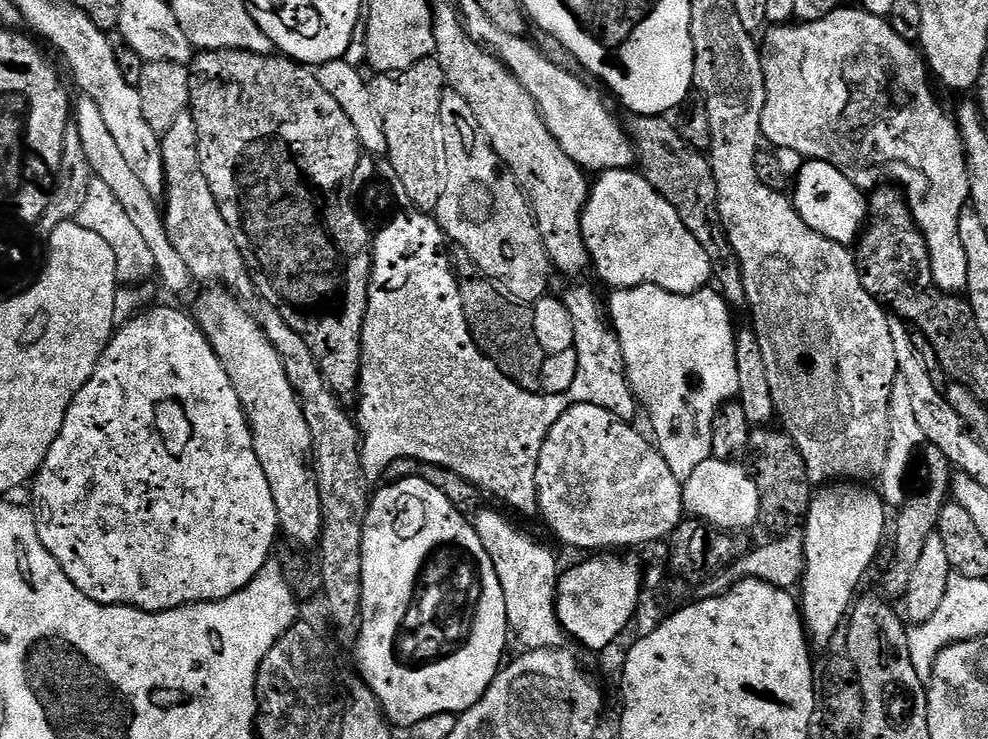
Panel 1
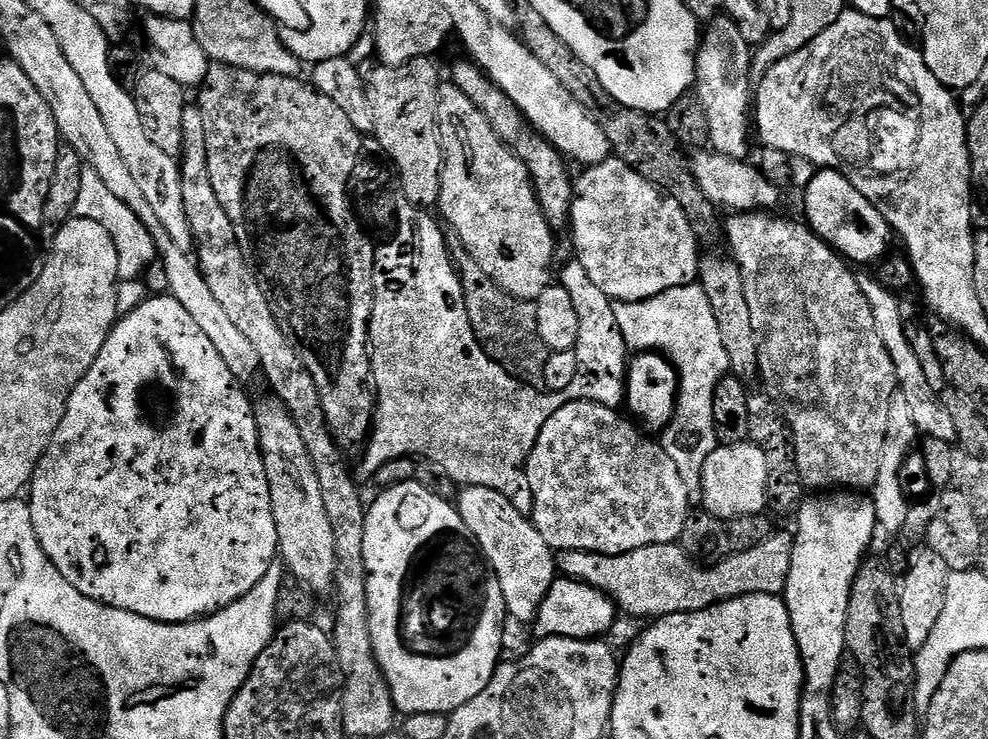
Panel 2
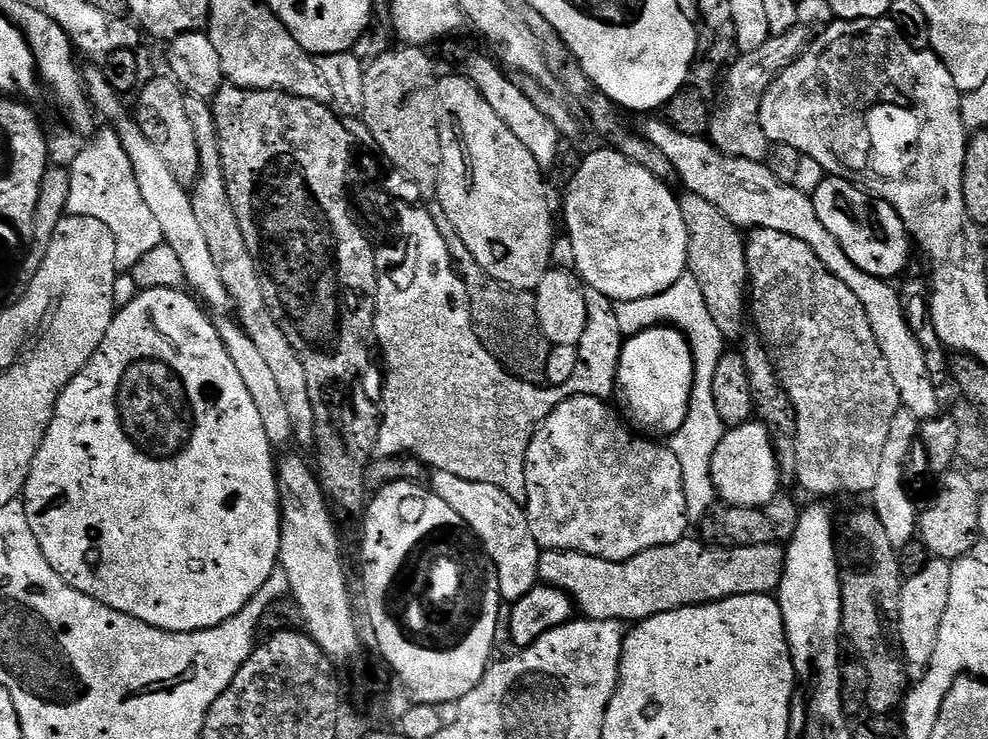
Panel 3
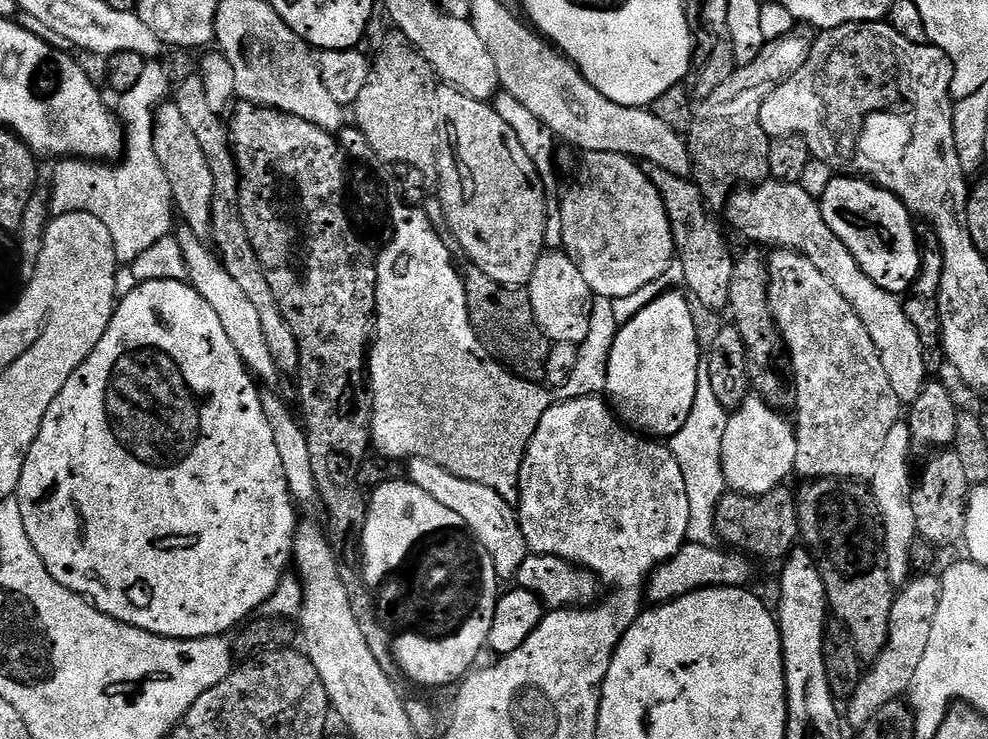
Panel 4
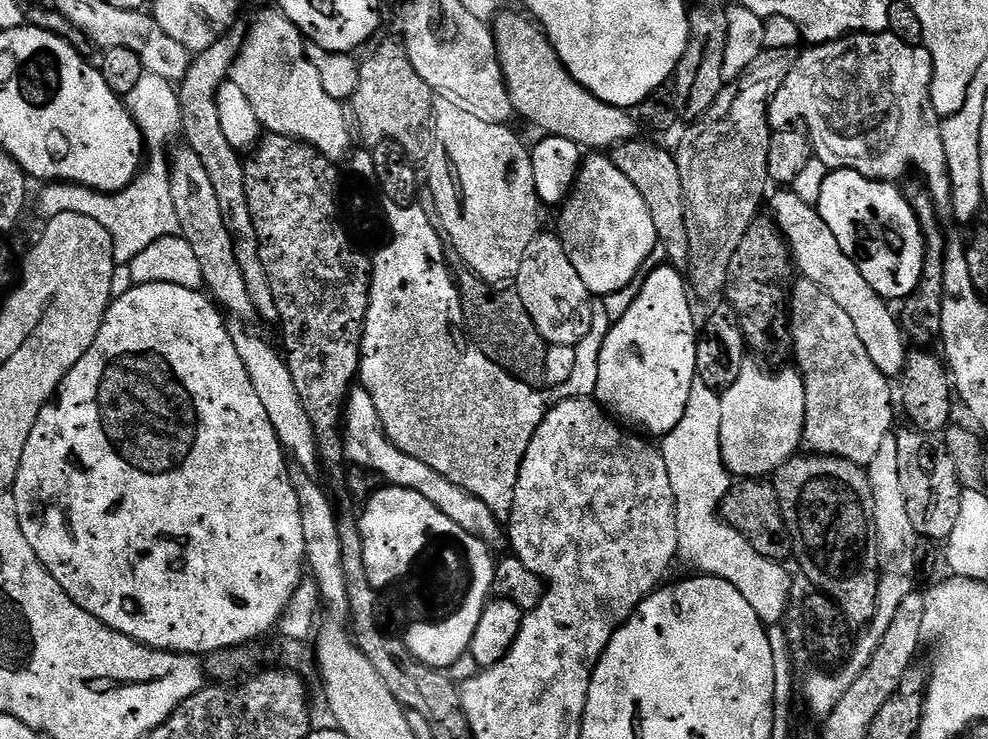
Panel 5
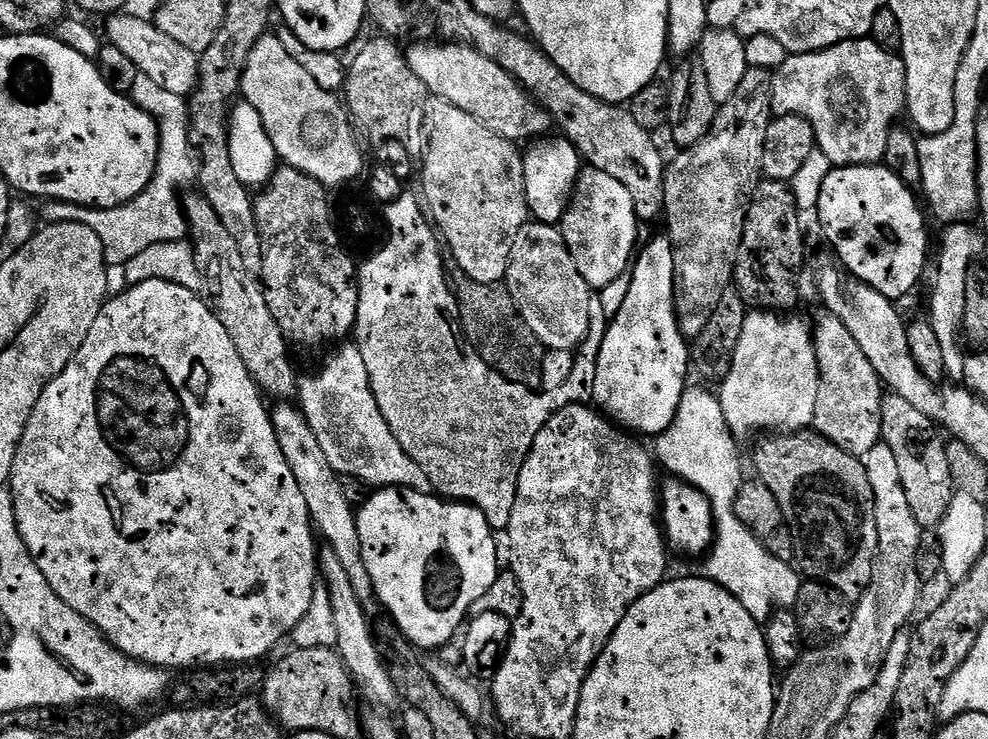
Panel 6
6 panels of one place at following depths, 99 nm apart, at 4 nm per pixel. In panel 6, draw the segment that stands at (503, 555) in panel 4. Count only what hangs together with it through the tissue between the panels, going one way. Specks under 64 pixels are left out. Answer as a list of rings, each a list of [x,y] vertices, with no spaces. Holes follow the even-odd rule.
[[[344,342],[333,352],[336,353],[313,376],[305,380],[303,377],[298,384],[298,407],[310,422],[310,430],[314,430],[330,466],[340,476],[356,478],[377,489],[409,488],[431,493],[433,486],[422,474],[422,466],[398,446],[398,438],[394,438],[386,418],[382,418],[382,410],[378,410],[360,349],[355,343]]]

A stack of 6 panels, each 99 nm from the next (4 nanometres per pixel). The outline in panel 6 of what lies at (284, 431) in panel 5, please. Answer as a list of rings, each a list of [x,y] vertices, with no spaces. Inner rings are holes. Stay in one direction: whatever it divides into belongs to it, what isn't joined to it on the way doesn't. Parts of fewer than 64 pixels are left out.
[[[280,402],[275,406],[277,408],[273,407],[270,412],[274,434],[278,438],[278,446],[282,446],[282,454],[286,454],[286,462],[290,462],[290,471],[294,474],[294,482],[298,482],[298,490],[302,490],[302,498],[306,498],[306,506],[310,510],[310,518],[318,531],[319,539],[330,550],[334,550],[334,555],[342,561],[342,567],[350,578],[350,586],[354,586],[358,602],[365,606],[375,605],[376,591],[370,582],[366,562],[362,562],[362,542],[358,538],[356,525],[357,509],[346,502],[339,481],[340,475],[334,470],[334,466],[330,466],[314,430],[310,430],[310,422],[299,407],[292,402]]]

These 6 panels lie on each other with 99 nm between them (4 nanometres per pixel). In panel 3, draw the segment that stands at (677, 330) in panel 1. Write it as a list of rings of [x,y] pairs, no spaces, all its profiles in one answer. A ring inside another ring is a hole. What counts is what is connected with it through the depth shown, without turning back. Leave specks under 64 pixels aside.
[[[691,274],[678,278],[674,286],[650,298],[622,300],[615,307],[619,329],[624,338],[647,328],[671,326],[677,328],[688,339],[694,358],[692,397],[688,403],[686,422],[682,422],[682,430],[671,436],[670,447],[674,458],[678,458],[678,466],[682,466],[682,486],[686,490],[688,519],[699,522],[718,500],[716,487],[712,481],[712,459],[714,450],[718,450],[718,442],[722,442],[726,429],[722,418],[718,418],[718,410],[714,407],[714,369],[718,367],[718,358],[722,358],[722,354],[726,351],[724,335],[722,330],[718,330],[714,318],[710,318],[710,310],[706,310],[706,298],[702,298],[698,278],[694,278]]]

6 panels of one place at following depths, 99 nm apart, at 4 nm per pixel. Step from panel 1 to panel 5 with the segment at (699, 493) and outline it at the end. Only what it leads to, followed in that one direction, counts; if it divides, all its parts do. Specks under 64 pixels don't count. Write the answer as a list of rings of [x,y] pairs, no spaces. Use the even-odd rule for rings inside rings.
[[[745,362],[742,374],[738,374],[738,382],[734,382],[734,386],[720,396],[722,458],[729,473],[736,478],[771,477],[787,460],[801,451],[804,438],[806,390],[799,371],[792,366],[769,370],[756,364]]]

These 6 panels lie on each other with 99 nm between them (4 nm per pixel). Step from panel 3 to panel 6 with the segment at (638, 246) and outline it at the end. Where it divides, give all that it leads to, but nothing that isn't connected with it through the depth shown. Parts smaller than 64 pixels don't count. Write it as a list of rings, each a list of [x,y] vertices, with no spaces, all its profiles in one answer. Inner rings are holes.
[[[581,167],[572,201],[558,227],[574,258],[574,266],[578,266],[578,274],[586,278],[589,288],[599,290],[610,286],[618,274],[629,271],[638,248],[636,235],[641,225],[626,186],[610,178],[610,174],[602,174],[597,168]]]

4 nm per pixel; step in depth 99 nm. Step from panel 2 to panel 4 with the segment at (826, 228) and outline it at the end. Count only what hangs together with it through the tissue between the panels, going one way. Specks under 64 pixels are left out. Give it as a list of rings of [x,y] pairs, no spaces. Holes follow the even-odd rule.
[[[833,178],[826,186],[823,196],[819,197],[820,209],[826,218],[826,226],[850,250],[858,265],[869,278],[882,290],[903,294],[912,287],[920,272],[920,246],[916,239],[913,217],[904,203],[886,189],[878,187],[863,178]]]

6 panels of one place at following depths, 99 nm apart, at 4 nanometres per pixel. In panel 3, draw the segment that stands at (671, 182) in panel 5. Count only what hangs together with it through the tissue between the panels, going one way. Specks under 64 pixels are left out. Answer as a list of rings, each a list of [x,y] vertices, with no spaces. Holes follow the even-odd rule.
[[[688,192],[679,197],[679,202],[688,235],[688,272],[698,278],[702,298],[706,298],[706,310],[710,310],[710,318],[714,318],[718,330],[722,330],[725,341],[739,341],[745,335],[744,320],[746,324],[750,312],[745,237],[741,229],[732,224],[718,206],[710,206],[706,198],[698,198],[698,194]]]

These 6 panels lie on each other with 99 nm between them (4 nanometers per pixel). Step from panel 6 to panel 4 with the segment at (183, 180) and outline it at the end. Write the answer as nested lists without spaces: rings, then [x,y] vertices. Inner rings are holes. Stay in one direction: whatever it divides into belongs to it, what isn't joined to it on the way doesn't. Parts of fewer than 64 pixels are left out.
[[[160,62],[145,63],[142,75],[138,77],[138,83],[131,90],[119,93],[120,112],[118,108],[118,119],[124,129],[124,154],[119,162],[93,162],[91,160],[81,160],[79,158],[64,158],[59,161],[60,164],[52,172],[52,188],[50,187],[50,212],[52,216],[61,216],[67,212],[85,212],[86,214],[94,214],[94,218],[98,218],[98,222],[102,222],[102,226],[106,226],[106,230],[110,230],[110,238],[114,238],[114,254],[116,255],[117,265],[130,266],[134,262],[134,258],[138,258],[138,254],[145,252],[150,246],[154,246],[154,242],[158,242],[158,238],[166,238],[173,235],[172,216],[174,220],[174,205],[172,202],[172,191],[170,190],[170,182],[166,182],[166,170],[162,170],[162,162],[158,162],[158,154],[154,154],[154,114],[159,105],[165,103],[170,96],[170,84],[168,88],[168,72],[162,65],[156,64]]]

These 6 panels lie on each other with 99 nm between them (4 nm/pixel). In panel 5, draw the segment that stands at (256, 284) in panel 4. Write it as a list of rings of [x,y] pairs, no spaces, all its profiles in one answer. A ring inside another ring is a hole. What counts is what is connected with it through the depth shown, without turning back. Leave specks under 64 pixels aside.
[[[236,26],[229,27],[223,36],[214,42],[214,46],[195,53],[192,56],[190,66],[186,74],[178,81],[178,91],[180,93],[180,109],[182,110],[182,136],[187,147],[202,158],[202,166],[206,166],[206,174],[210,174],[210,183],[214,185],[214,194],[218,197],[218,206],[222,210],[222,222],[226,222],[226,230],[230,232],[230,238],[234,244],[234,258],[238,260],[238,267],[242,270],[242,278],[246,281],[246,294],[250,294],[250,302],[254,302],[254,310],[257,317],[262,321],[279,321],[278,306],[274,302],[274,290],[270,290],[270,278],[266,278],[266,266],[262,266],[260,261],[260,243],[258,234],[254,230],[254,218],[250,214],[250,202],[246,198],[246,178],[244,177],[245,161],[240,160],[241,153],[230,142],[226,142],[226,134],[222,131],[222,122],[218,119],[218,90],[225,80],[229,79],[232,63],[236,60],[236,55],[240,50],[240,43],[243,40],[241,29]]]

